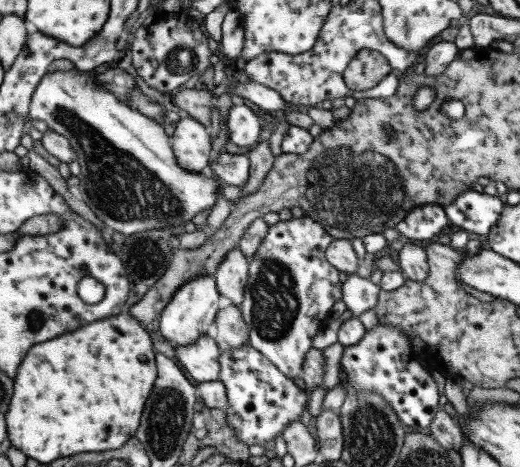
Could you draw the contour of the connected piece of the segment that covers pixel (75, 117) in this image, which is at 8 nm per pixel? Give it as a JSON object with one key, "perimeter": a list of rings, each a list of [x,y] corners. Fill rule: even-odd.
{"perimeter":[[[75,67],[71,71],[55,71],[51,74],[45,71],[33,90],[27,116],[32,120],[43,121],[51,132],[70,142],[80,167],[77,175],[80,200],[108,229],[124,236],[169,226],[183,227],[197,213],[209,213],[215,204],[215,180],[207,172],[195,173],[181,169],[175,161],[163,123],[159,124],[125,106],[124,101],[103,88],[99,74],[92,72],[83,72]]]}

